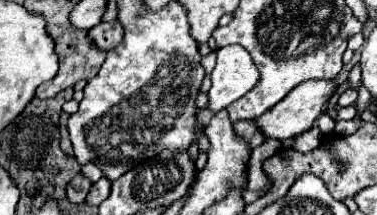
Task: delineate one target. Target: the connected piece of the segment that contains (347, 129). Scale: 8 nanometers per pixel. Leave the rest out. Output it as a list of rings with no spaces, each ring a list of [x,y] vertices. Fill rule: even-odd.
[[[357,118],[335,124],[335,132],[337,132],[337,134],[343,134],[343,136],[351,136],[357,128],[359,128],[359,120],[357,120]]]

